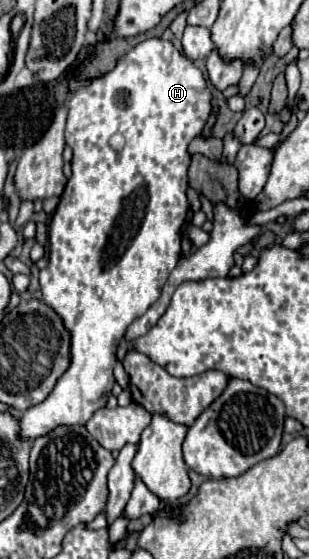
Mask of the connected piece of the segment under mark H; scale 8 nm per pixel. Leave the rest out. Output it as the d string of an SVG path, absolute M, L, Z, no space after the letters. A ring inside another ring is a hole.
M150 38L140 42L138 46L134 46L130 52L126 52L120 62L116 64L116 68L108 74L104 74L102 78L94 78L94 80L76 80L72 76L70 80L70 100L68 100L68 124L66 124L66 144L74 150L74 158L72 158L72 178L68 180L62 196L60 196L60 204L50 220L50 232L48 232L48 242L50 242L50 256L48 256L48 266L44 270L40 270L40 288L42 288L42 300L56 310L56 314L60 314L64 326L68 326L68 332L72 334L72 342L70 342L70 366L68 370L58 378L54 390L50 392L50 396L24 410L18 418L18 426L20 426L20 438L34 442L36 438L52 432L56 426L72 426L72 424L86 424L90 420L90 416L106 406L106 400L110 396L112 384L114 384L114 376L112 376L112 368L118 362L116 358L116 348L120 344L120 340L126 334L126 328L140 318L148 306L152 306L158 296L160 290L166 282L166 278L170 276L170 272L174 270L178 258L180 258L180 226L184 224L186 212L188 212L188 200L186 200L186 188L188 188L188 180L186 180L186 172L190 166L190 154L188 154L188 144L192 138L200 136L206 120L210 116L210 92L206 88L204 76L202 72L192 64L192 60L188 60L184 54L180 54L172 42L168 40L160 40L160 38ZM120 136L124 144L112 146L112 138Z

